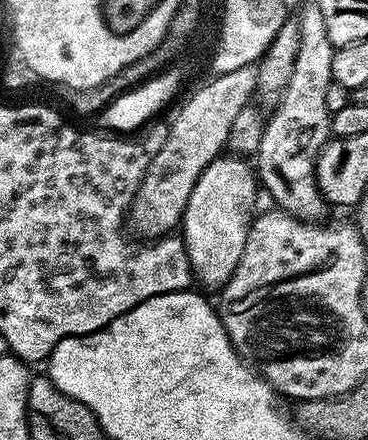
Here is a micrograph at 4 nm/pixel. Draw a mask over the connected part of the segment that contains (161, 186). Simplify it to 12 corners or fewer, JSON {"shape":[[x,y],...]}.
{"shape":[[257,66],[201,86],[168,123],[127,226],[182,225],[199,176],[229,145]]}

